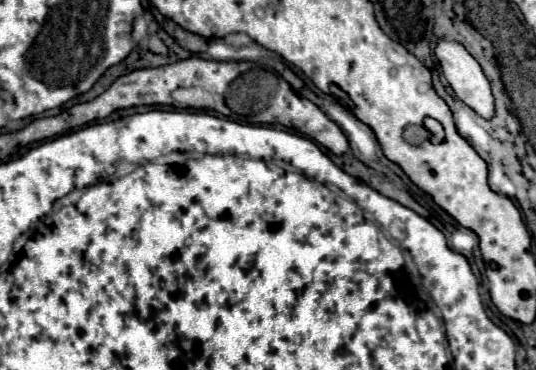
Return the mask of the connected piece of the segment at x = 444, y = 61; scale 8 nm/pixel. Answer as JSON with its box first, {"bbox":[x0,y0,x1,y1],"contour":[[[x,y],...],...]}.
{"bbox":[435,38,495,118],"contour":[[[441,38],[437,40],[435,56],[457,98],[471,106],[479,116],[491,118],[495,106],[489,80],[485,78],[477,60],[463,48],[463,44]]]}

